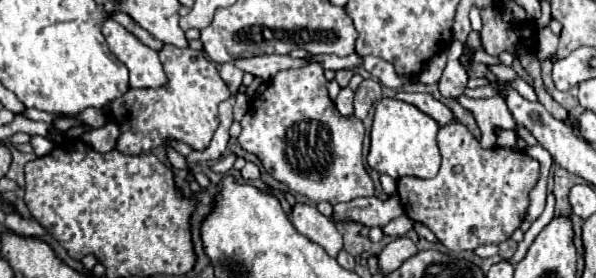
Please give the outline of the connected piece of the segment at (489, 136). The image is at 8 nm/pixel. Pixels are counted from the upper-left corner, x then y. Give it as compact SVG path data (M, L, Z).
M461 95L457 97L457 101L473 111L475 115L475 121L483 133L481 137L481 145L483 149L491 149L495 145L495 127L501 127L501 129L515 129L515 121L511 117L511 111L505 103L505 99L501 95L495 95L491 99L469 99L467 95Z

